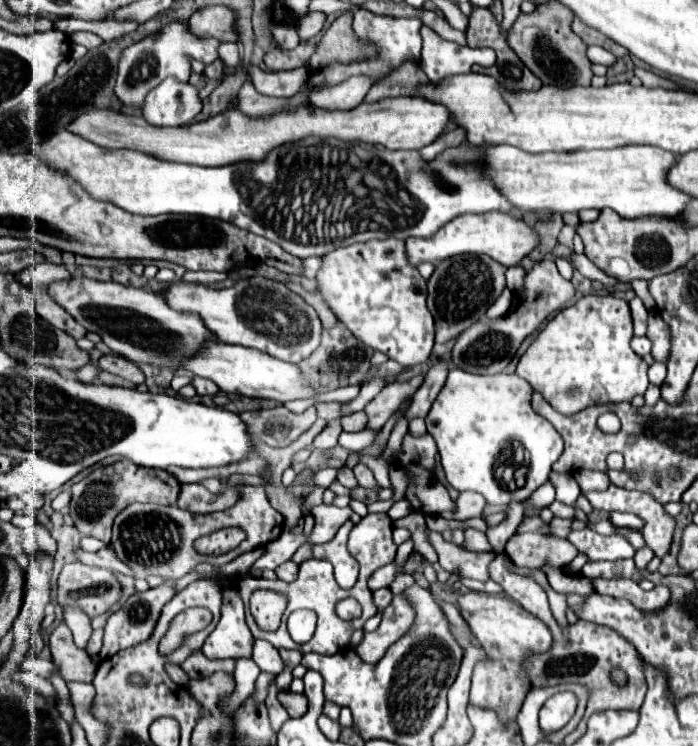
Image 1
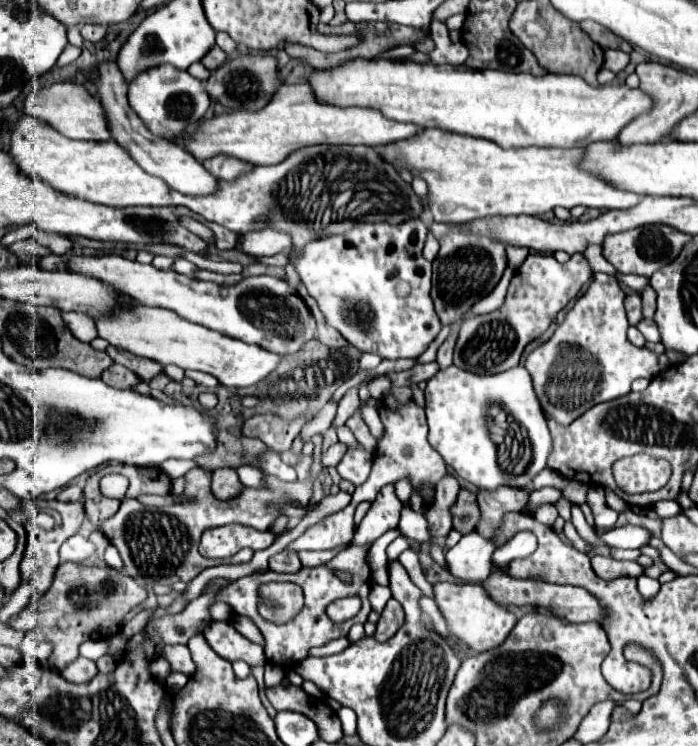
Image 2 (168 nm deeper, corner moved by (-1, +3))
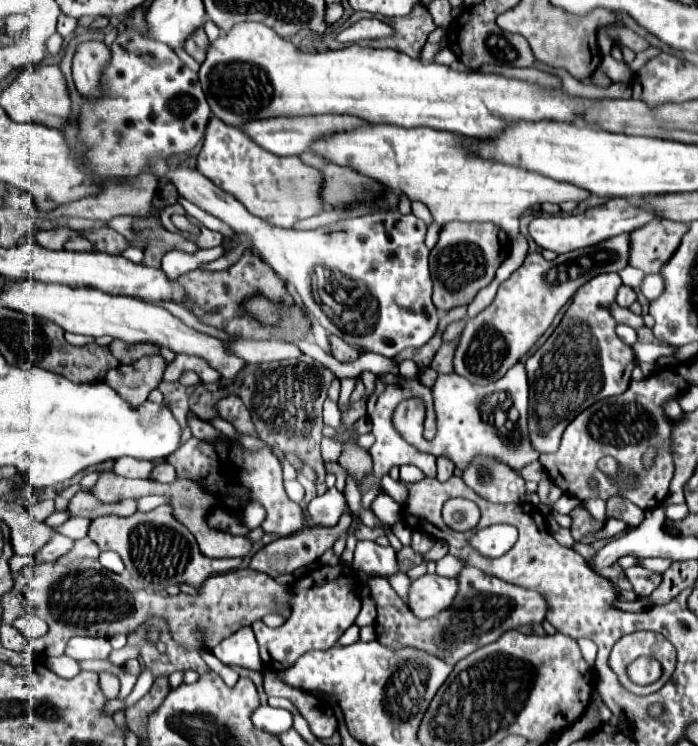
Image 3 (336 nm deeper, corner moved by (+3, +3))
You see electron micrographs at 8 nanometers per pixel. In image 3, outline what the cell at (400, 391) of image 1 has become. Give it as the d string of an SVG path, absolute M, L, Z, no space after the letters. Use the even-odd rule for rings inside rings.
M459 337L453 339L453 341L445 341L445 343L441 345L441 349L439 349L437 355L435 355L435 361L431 363L431 367L433 367L437 373L451 373L451 371L453 371L453 355L455 355L457 343L459 343Z

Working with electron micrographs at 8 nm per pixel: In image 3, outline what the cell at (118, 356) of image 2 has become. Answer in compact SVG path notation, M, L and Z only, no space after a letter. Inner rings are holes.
M115 339L109 345L109 349L119 359L119 363L135 363L139 357L145 357L145 355L159 351L159 347L153 343L125 343L119 339Z

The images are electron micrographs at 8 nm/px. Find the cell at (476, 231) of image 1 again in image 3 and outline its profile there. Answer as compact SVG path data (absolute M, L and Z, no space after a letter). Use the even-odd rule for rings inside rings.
M609 199L607 203L597 205L597 207L589 207L585 213L579 213L579 215L535 217L529 225L529 235L541 249L549 249L549 251L555 251L555 253L567 253L567 251L573 251L573 249L597 245L599 241L605 241L607 237L613 237L613 235L635 231L651 219L655 219L655 215L651 215L649 209L639 207L633 201Z

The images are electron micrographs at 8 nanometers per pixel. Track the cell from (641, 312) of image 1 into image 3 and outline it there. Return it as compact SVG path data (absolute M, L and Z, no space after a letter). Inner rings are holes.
M621 285L619 291L617 291L617 303L619 303L621 307L629 307L629 305L635 303L635 301L637 301L637 293L635 293L631 287Z

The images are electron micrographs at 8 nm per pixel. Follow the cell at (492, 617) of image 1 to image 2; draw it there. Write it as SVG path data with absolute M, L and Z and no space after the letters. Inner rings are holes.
M435 583L435 601L445 615L451 633L467 645L473 653L485 653L501 645L513 631L517 617L515 613L489 597L481 585L473 583Z

